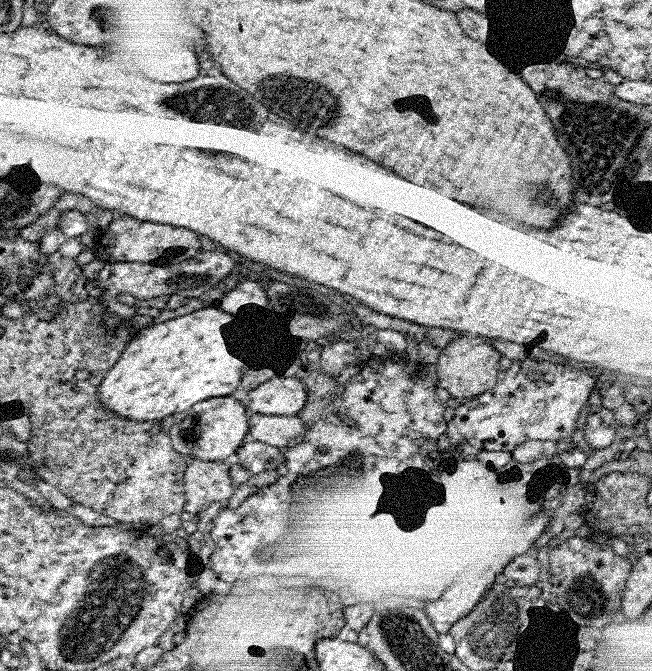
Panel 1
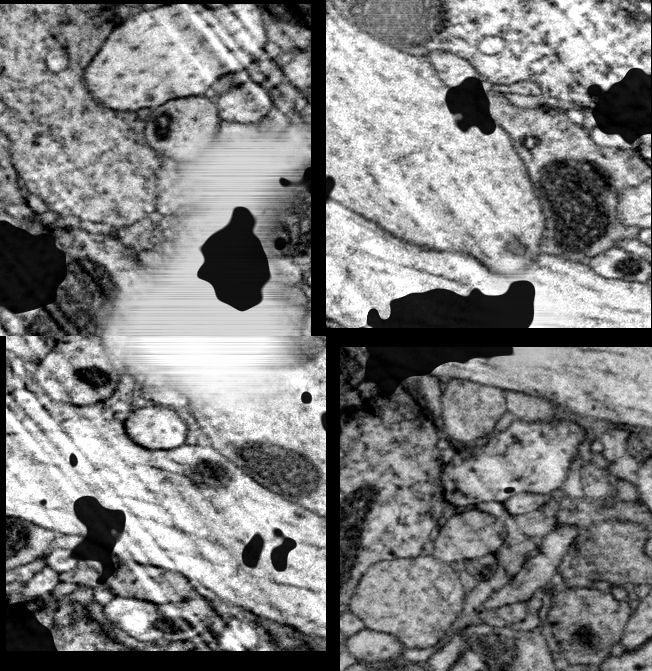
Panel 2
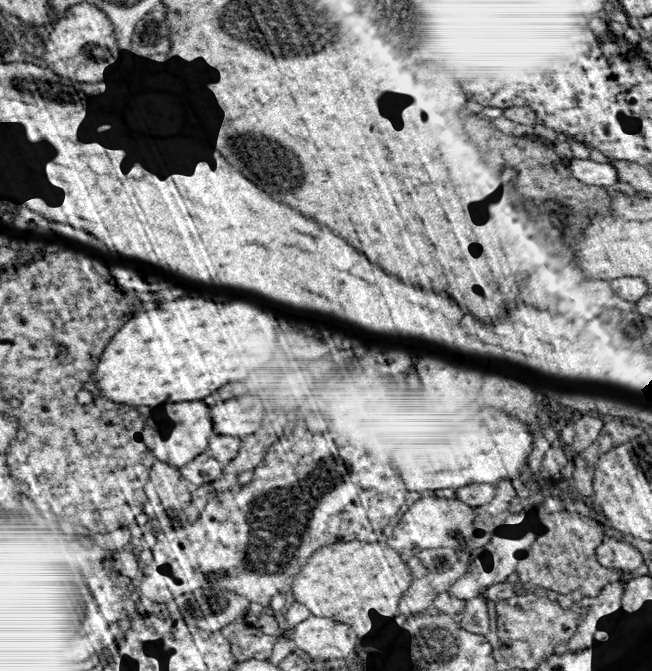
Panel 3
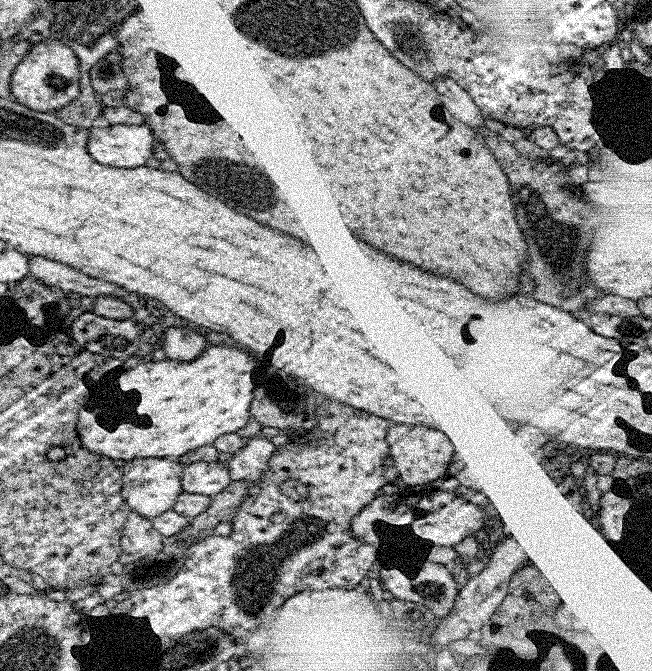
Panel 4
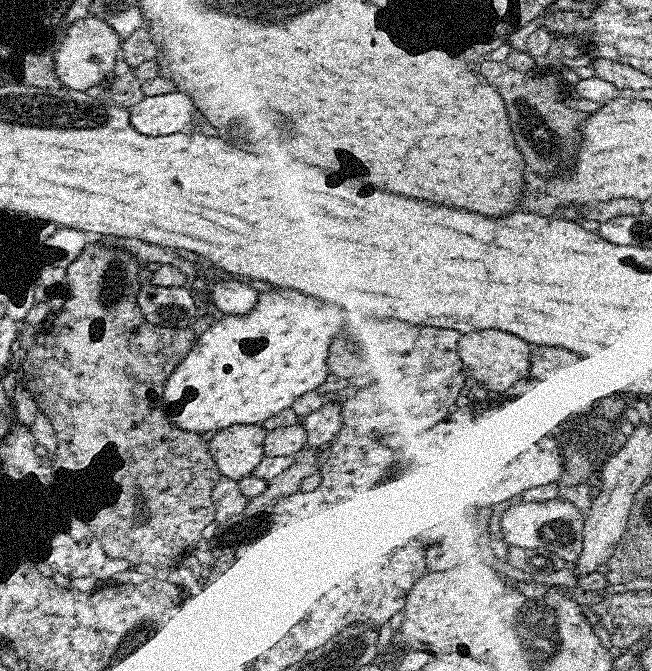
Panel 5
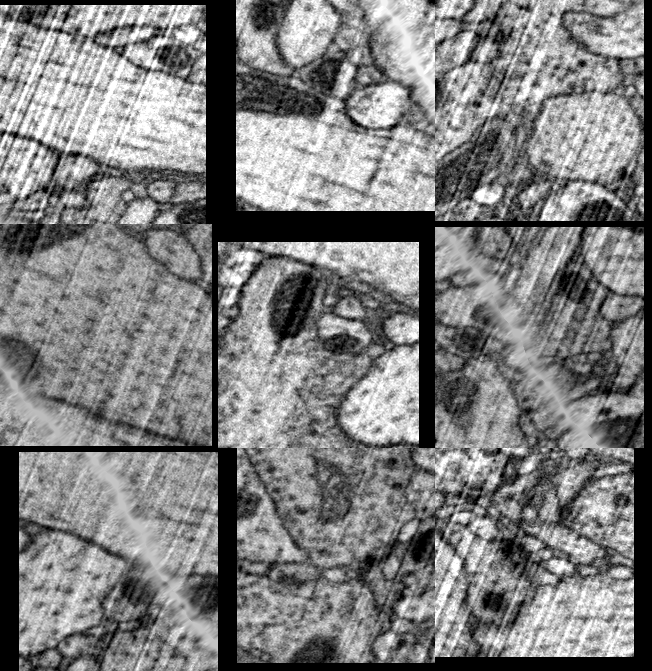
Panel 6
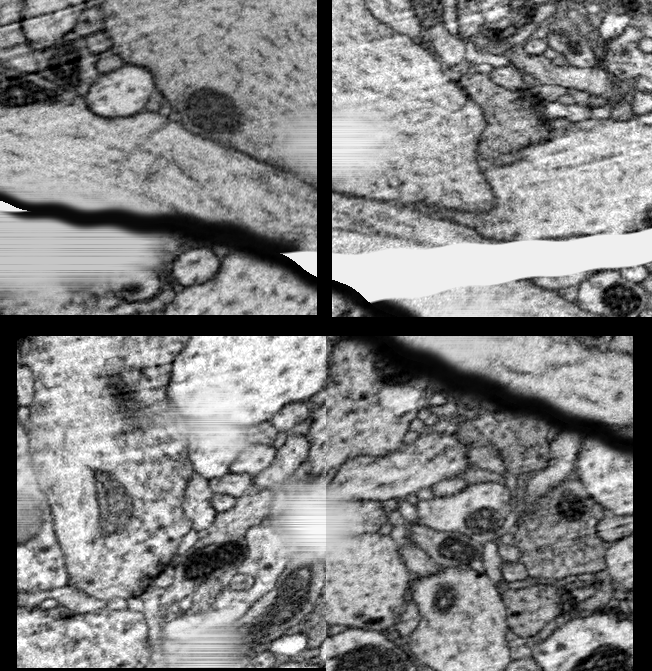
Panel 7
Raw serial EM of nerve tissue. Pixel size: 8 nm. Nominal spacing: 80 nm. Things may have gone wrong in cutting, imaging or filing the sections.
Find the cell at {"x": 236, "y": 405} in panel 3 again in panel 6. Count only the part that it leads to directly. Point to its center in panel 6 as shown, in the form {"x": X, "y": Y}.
{"x": 449, "y": 5}

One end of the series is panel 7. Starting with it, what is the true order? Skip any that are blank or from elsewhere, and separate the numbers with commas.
7, 6, 5, 4, 3, 2, 1

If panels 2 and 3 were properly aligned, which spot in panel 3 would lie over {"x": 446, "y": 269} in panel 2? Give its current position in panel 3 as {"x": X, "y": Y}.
{"x": 433, "y": 321}

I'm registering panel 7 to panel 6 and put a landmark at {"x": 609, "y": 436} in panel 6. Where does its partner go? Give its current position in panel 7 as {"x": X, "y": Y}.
{"x": 609, "y": 656}

